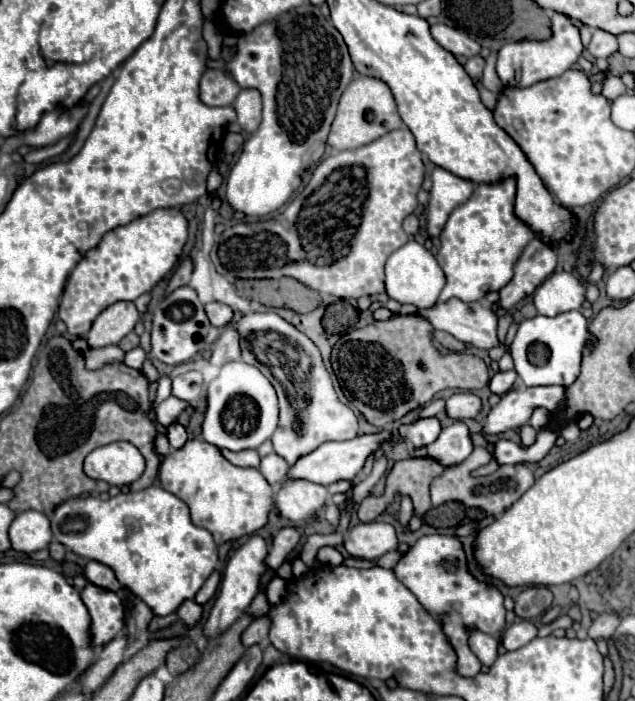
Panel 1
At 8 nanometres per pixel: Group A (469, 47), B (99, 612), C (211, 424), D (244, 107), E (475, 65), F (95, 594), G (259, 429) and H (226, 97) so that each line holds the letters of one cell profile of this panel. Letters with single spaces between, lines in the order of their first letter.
A
B F
C G
D
E
H

